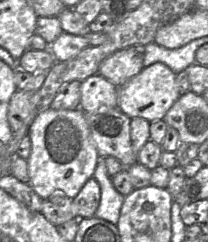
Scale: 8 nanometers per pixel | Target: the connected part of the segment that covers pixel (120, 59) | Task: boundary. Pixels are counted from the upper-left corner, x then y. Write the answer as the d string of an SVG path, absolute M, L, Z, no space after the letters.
M130 46L114 52L99 65L98 74L116 88L136 76L143 68L145 46Z

